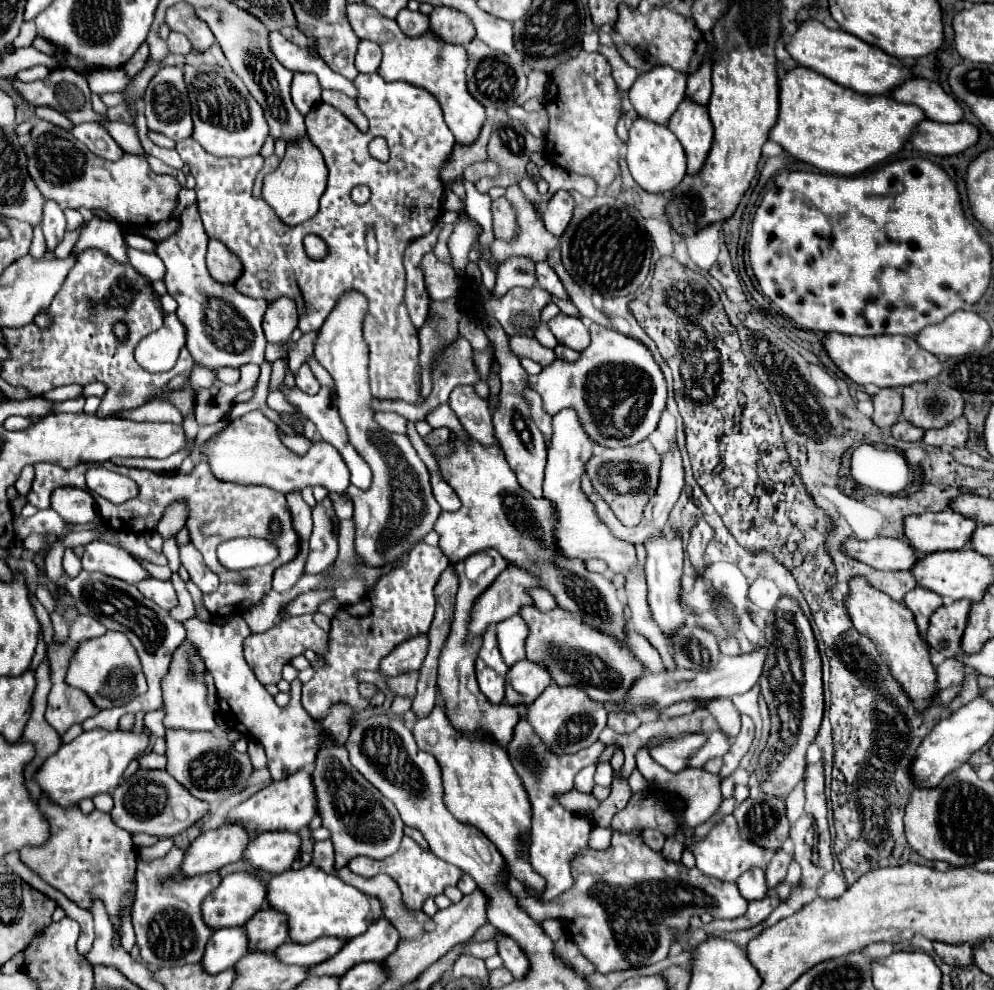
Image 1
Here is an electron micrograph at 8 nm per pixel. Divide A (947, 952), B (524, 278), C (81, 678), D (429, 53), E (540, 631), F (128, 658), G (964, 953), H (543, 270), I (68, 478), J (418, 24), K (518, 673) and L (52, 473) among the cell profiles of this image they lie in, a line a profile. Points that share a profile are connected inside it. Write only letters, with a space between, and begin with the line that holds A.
A G
B
C F
D
E
H
I L
J
K

